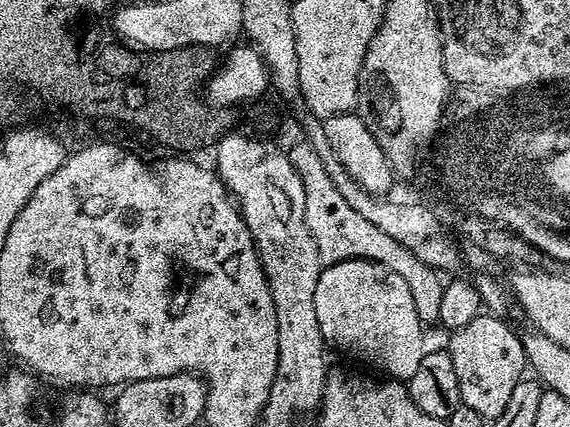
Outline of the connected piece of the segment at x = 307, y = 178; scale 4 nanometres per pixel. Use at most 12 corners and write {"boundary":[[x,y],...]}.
{"boundary":[[310,142],[287,146],[321,266],[384,265],[421,321],[439,322],[441,274],[358,215]]}

